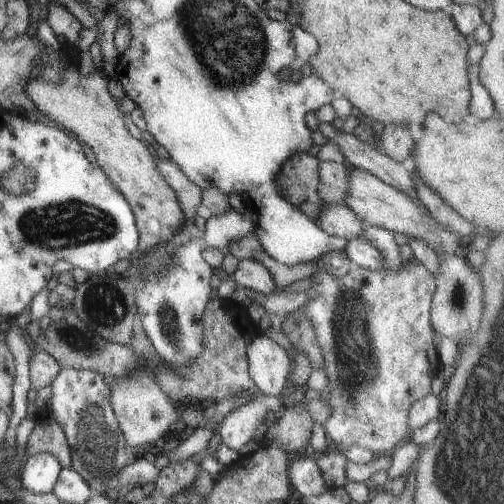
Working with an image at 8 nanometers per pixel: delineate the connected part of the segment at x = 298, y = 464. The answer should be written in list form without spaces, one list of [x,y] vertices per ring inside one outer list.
[[[290,456],[287,472],[292,488],[301,496],[317,496],[326,490],[315,459]]]

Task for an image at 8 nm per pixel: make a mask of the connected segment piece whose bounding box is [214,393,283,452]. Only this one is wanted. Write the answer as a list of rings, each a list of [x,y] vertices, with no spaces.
[[[259,393],[255,400],[239,404],[229,414],[225,414],[214,431],[214,438],[218,443],[237,452],[247,440],[252,438],[255,428],[261,424],[268,411],[276,414],[282,408],[281,396]]]

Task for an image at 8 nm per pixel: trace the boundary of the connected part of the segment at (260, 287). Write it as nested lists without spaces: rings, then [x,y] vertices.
[[[241,259],[231,277],[237,287],[249,288],[266,295],[275,293],[273,279],[261,262]]]

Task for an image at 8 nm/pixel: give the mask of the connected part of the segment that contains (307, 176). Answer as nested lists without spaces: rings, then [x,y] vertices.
[[[293,153],[281,163],[275,184],[293,206],[300,205],[317,190],[317,164],[320,160],[307,153]]]

